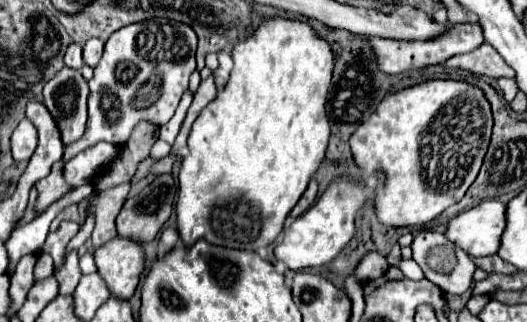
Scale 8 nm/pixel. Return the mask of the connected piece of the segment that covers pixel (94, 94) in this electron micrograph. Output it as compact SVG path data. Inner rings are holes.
M159 18L129 24L109 36L103 58L95 68L93 80L89 82L91 94L85 134L81 140L67 146L61 160L53 164L51 174L35 184L37 214L43 214L49 204L53 204L55 200L69 192L69 186L63 180L63 166L76 153L89 146L95 146L97 142L123 146L129 140L131 130L143 120L155 126L163 126L171 120L181 96L189 86L189 76L195 70L195 48L197 36L187 24Z

